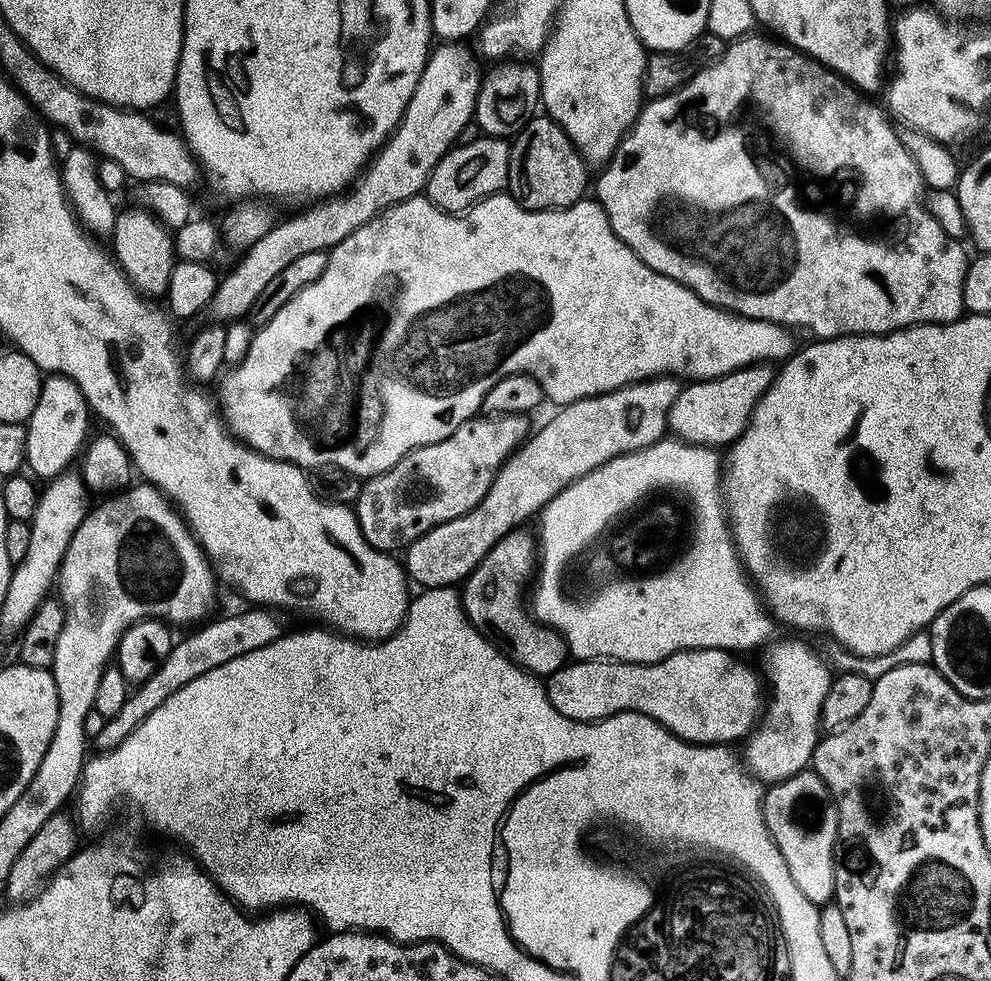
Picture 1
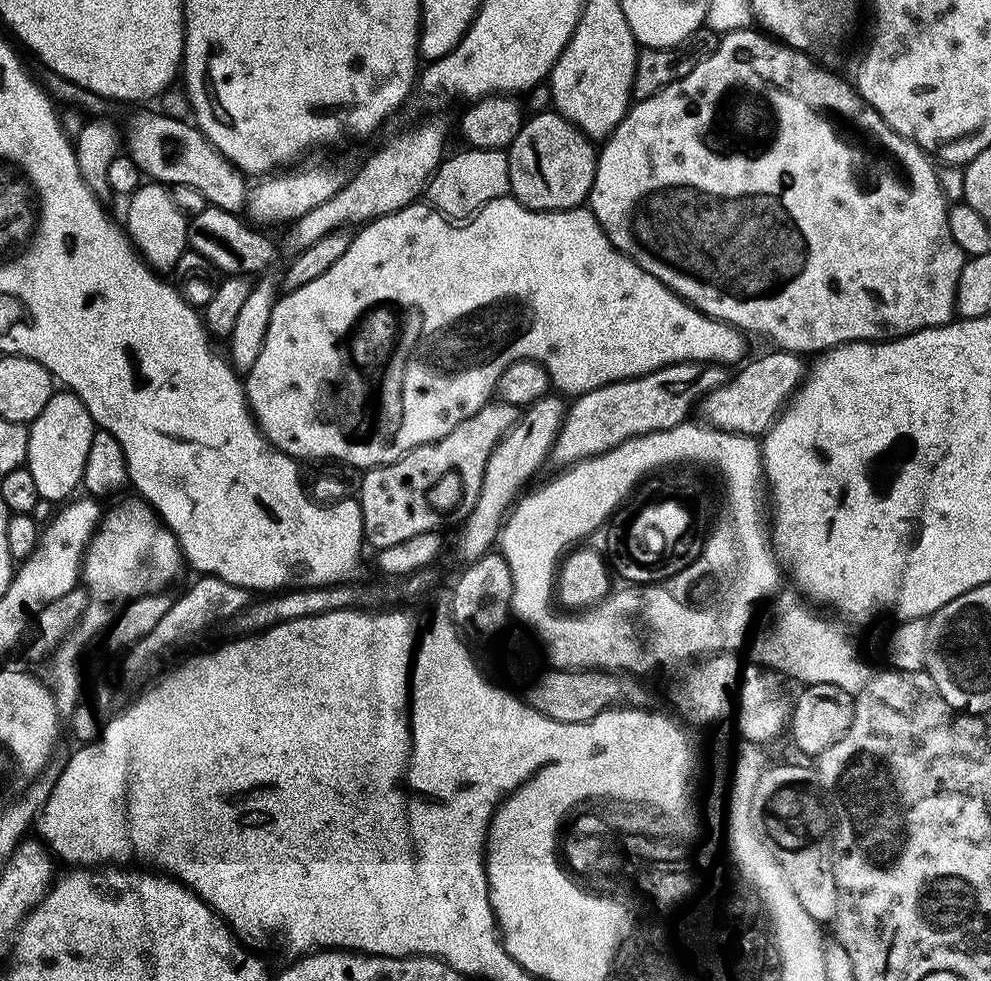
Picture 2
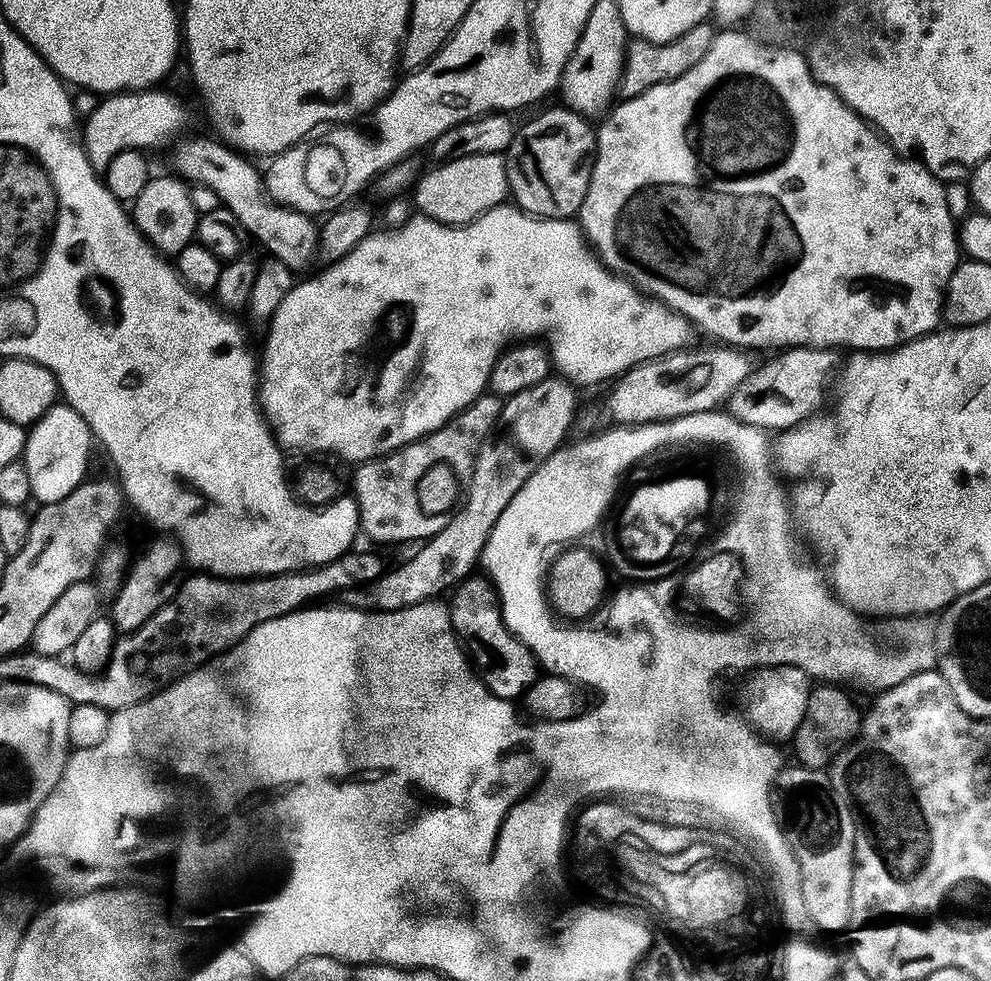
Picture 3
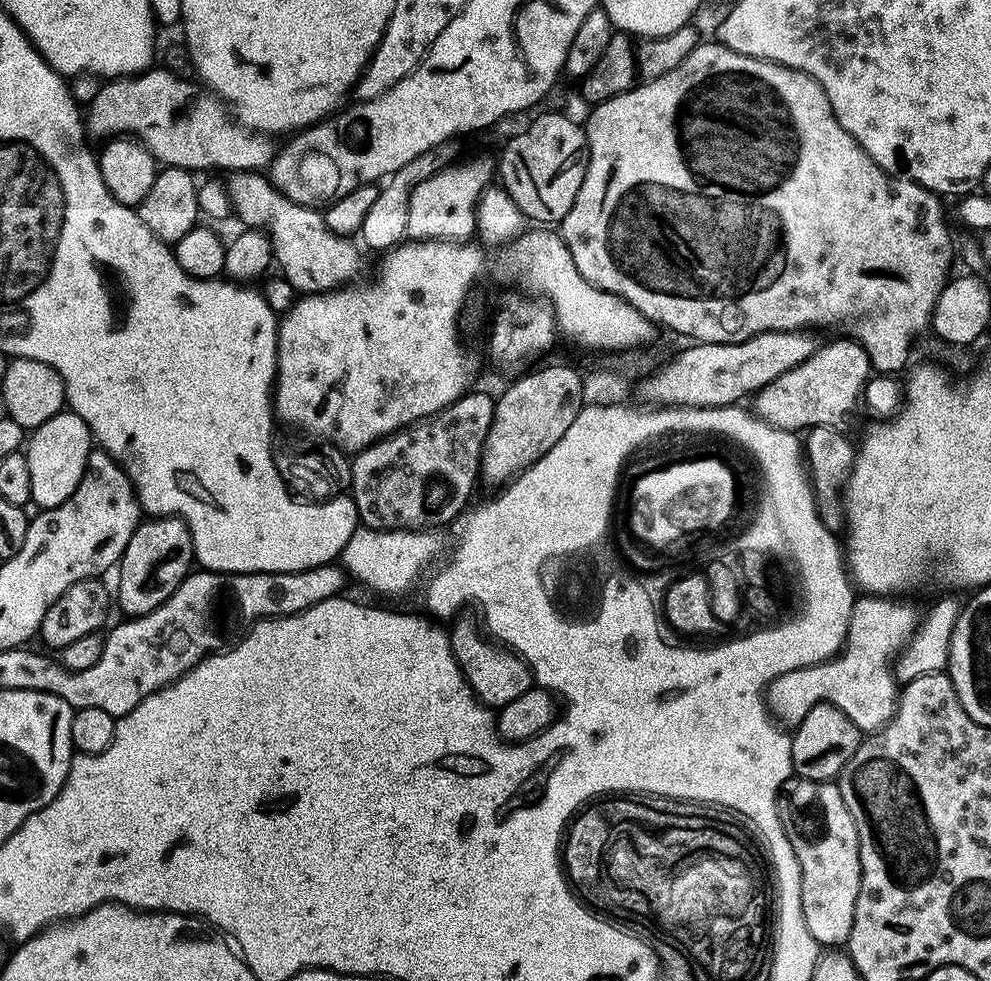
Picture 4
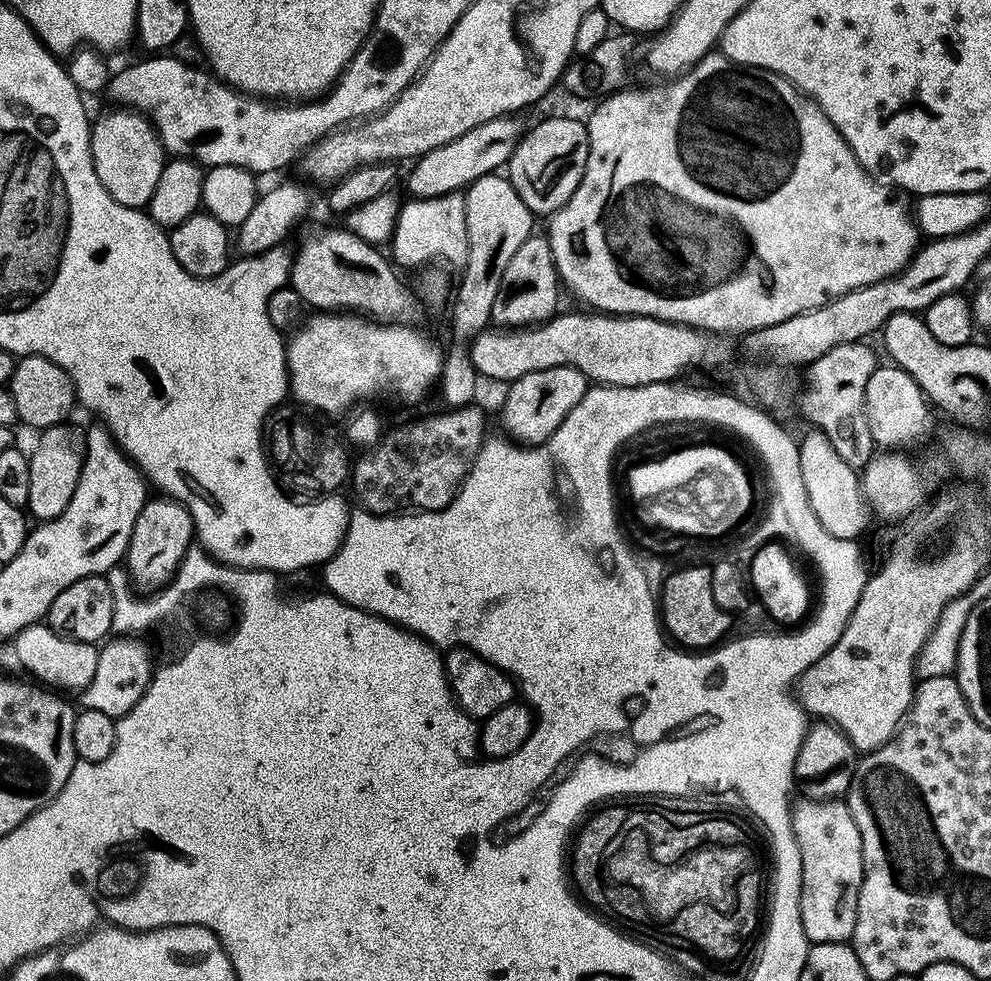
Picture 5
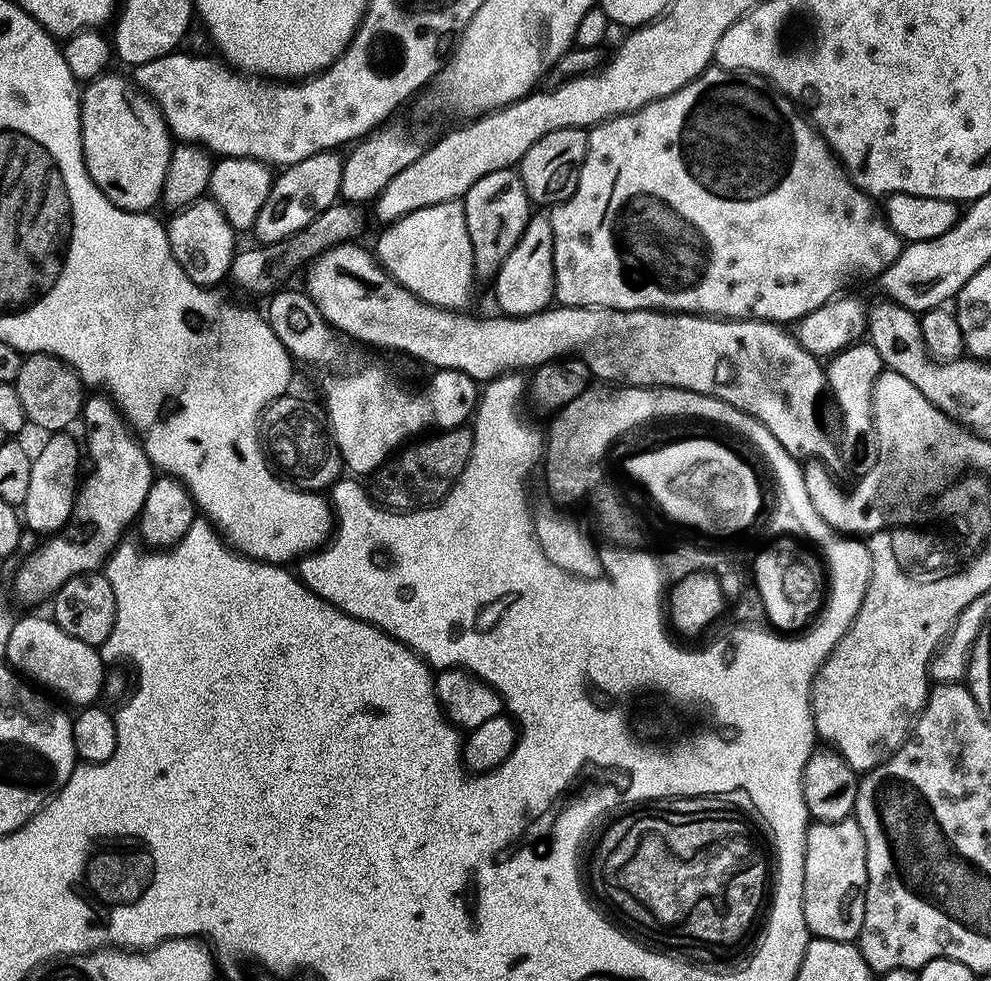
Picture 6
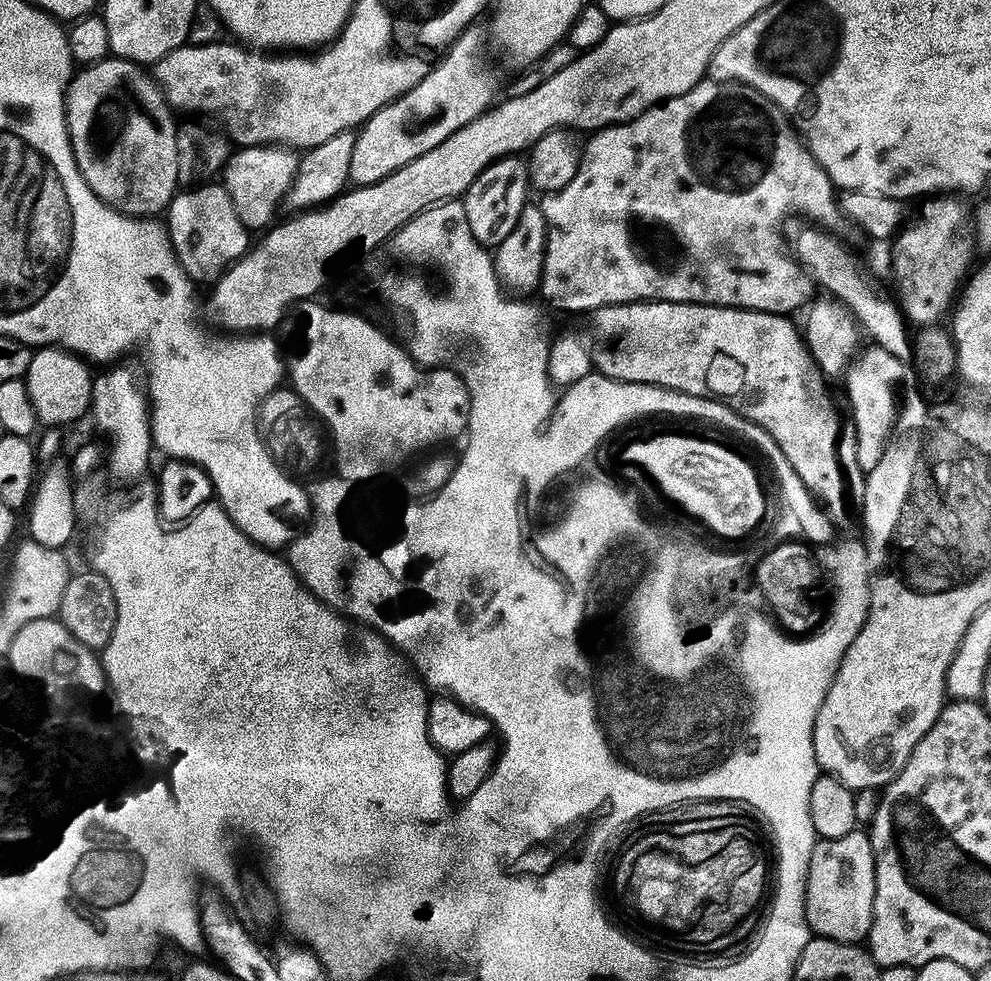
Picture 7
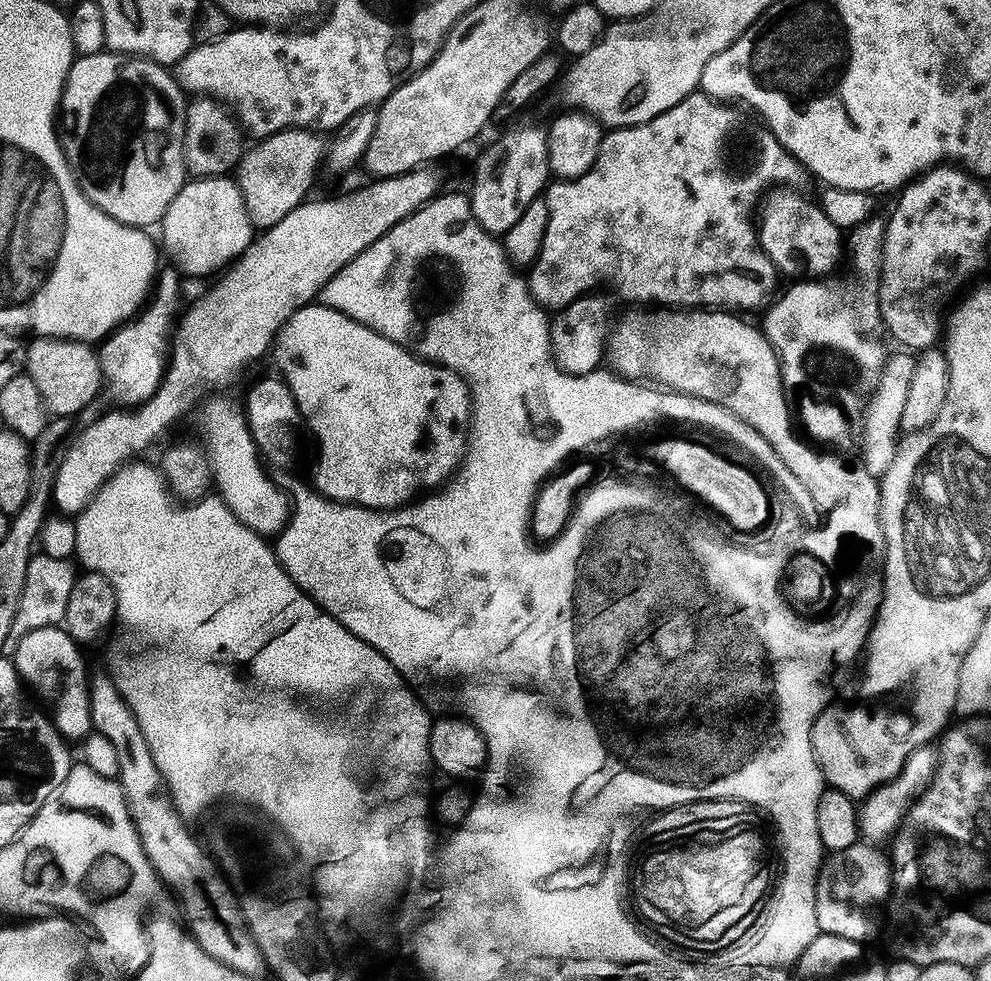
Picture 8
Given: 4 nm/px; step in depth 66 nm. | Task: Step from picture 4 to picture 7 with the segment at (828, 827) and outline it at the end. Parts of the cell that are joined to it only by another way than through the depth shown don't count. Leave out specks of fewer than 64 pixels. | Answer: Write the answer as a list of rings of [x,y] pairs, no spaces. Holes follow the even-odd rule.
[[[865,831],[862,832],[850,832],[838,839],[821,839],[812,852],[805,910],[808,924],[816,936],[841,940],[844,944],[855,944],[868,935],[868,928],[872,925],[876,864],[871,837]]]

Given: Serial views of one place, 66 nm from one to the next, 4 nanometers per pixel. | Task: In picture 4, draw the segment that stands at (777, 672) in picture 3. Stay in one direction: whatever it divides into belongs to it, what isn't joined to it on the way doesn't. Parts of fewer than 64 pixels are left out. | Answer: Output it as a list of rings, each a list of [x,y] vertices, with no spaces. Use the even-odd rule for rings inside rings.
[[[861,595],[852,606],[854,626],[848,630],[844,647],[831,660],[790,670],[768,685],[766,699],[771,715],[785,725],[795,726],[814,706],[833,704],[859,726],[861,733],[871,734],[884,727],[896,712],[899,699],[900,688],[890,670],[892,660],[918,625],[915,610],[900,600],[894,596]]]

